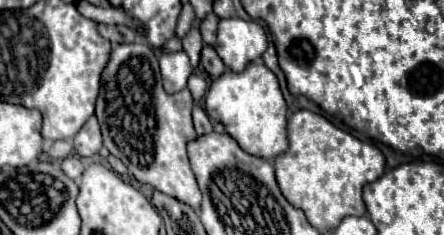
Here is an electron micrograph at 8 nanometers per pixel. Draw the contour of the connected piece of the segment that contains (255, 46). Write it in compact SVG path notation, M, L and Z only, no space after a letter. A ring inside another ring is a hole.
M238 17L220 19L216 53L224 65L232 71L242 71L250 61L262 57L268 47L266 31L256 21L244 21Z

